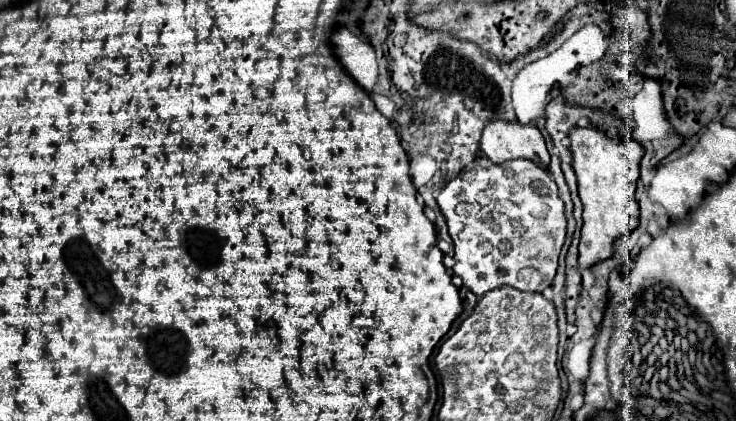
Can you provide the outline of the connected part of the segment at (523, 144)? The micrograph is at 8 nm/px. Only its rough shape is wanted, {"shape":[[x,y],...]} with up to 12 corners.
{"shape":[[489,121],[481,151],[493,163],[525,157],[543,169],[539,127]]}

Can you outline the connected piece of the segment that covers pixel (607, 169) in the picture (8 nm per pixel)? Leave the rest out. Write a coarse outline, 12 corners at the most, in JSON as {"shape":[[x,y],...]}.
{"shape":[[573,127],[583,203],[579,265],[611,257],[639,223],[645,147]]}

